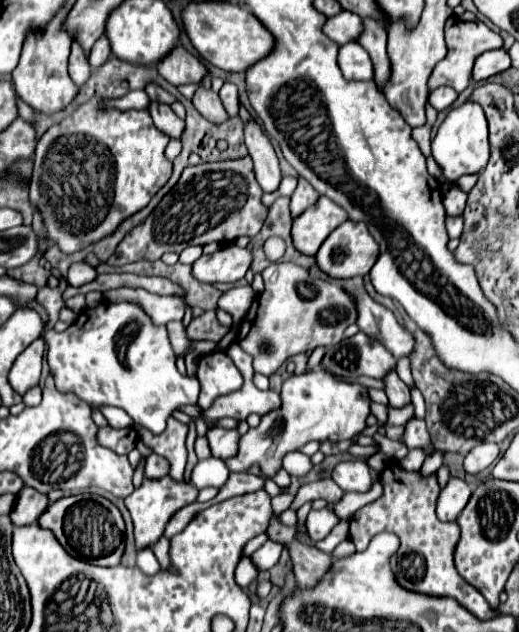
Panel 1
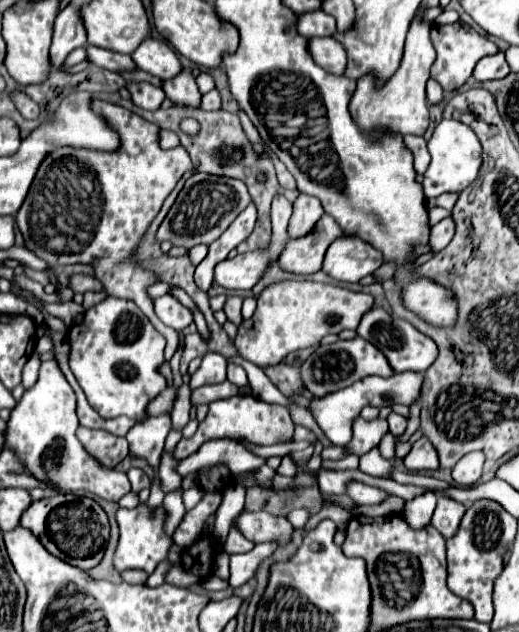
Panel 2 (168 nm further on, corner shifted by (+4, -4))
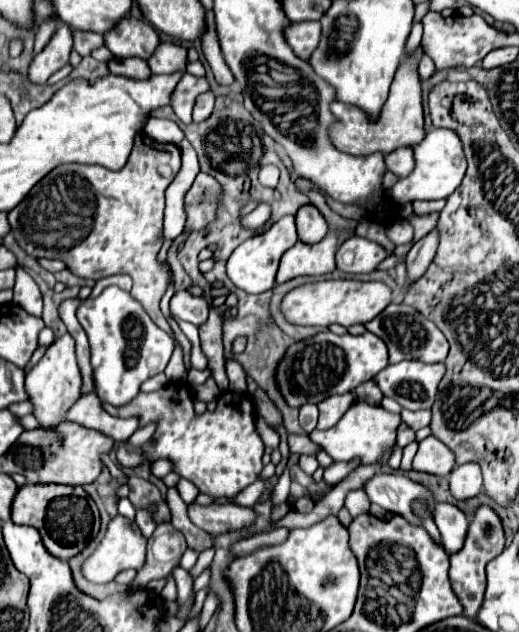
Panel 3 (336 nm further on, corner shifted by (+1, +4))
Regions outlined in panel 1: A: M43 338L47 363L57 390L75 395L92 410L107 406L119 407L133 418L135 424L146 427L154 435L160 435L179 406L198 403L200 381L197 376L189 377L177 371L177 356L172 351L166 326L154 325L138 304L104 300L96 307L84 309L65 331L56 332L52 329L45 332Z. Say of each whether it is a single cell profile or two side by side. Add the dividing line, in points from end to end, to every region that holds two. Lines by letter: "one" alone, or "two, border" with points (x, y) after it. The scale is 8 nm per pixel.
A: one

